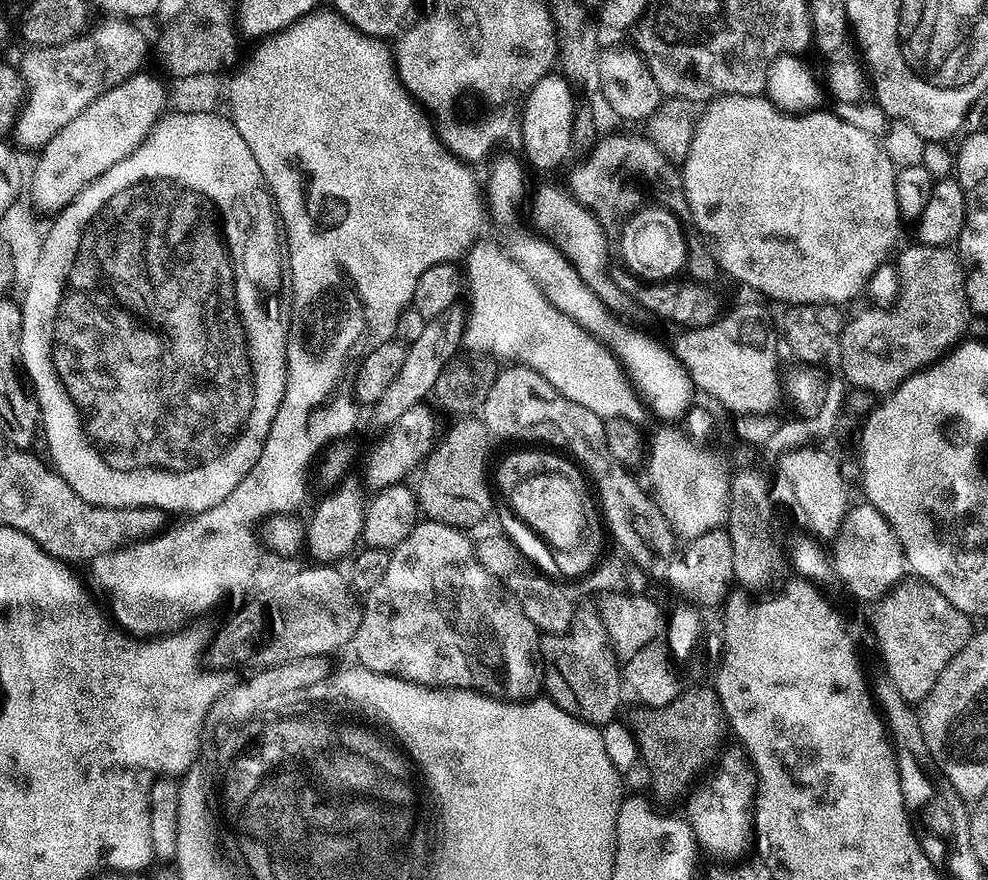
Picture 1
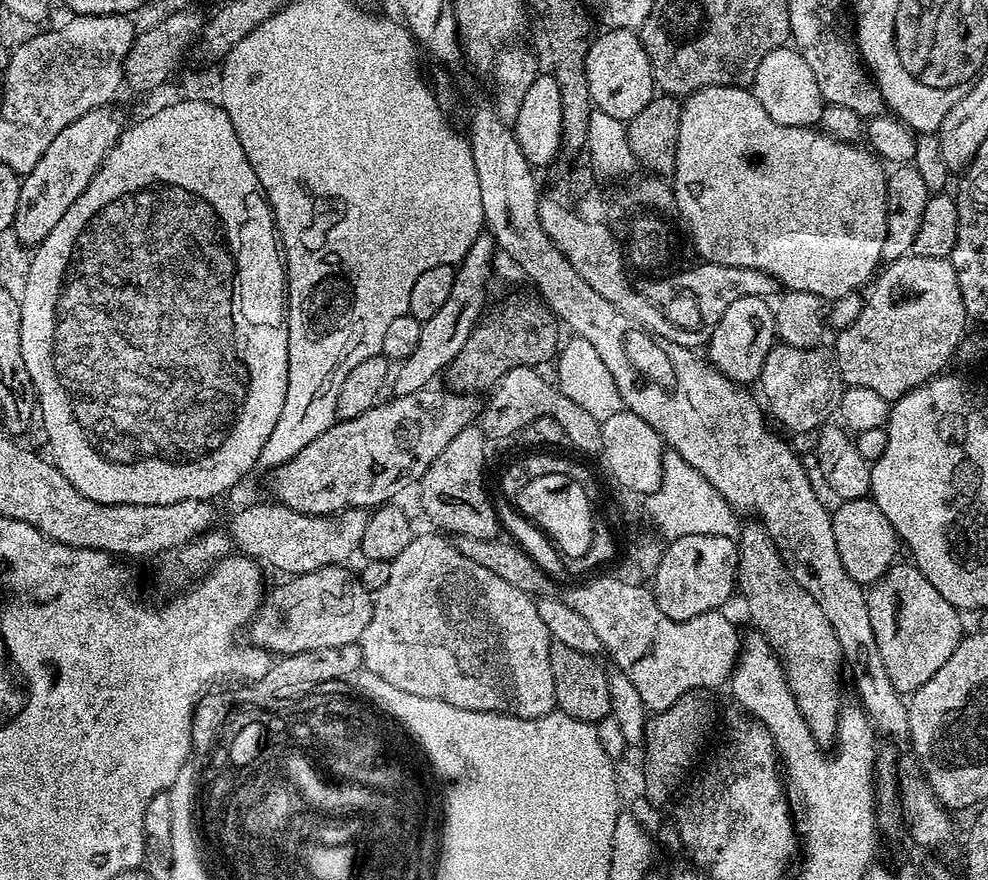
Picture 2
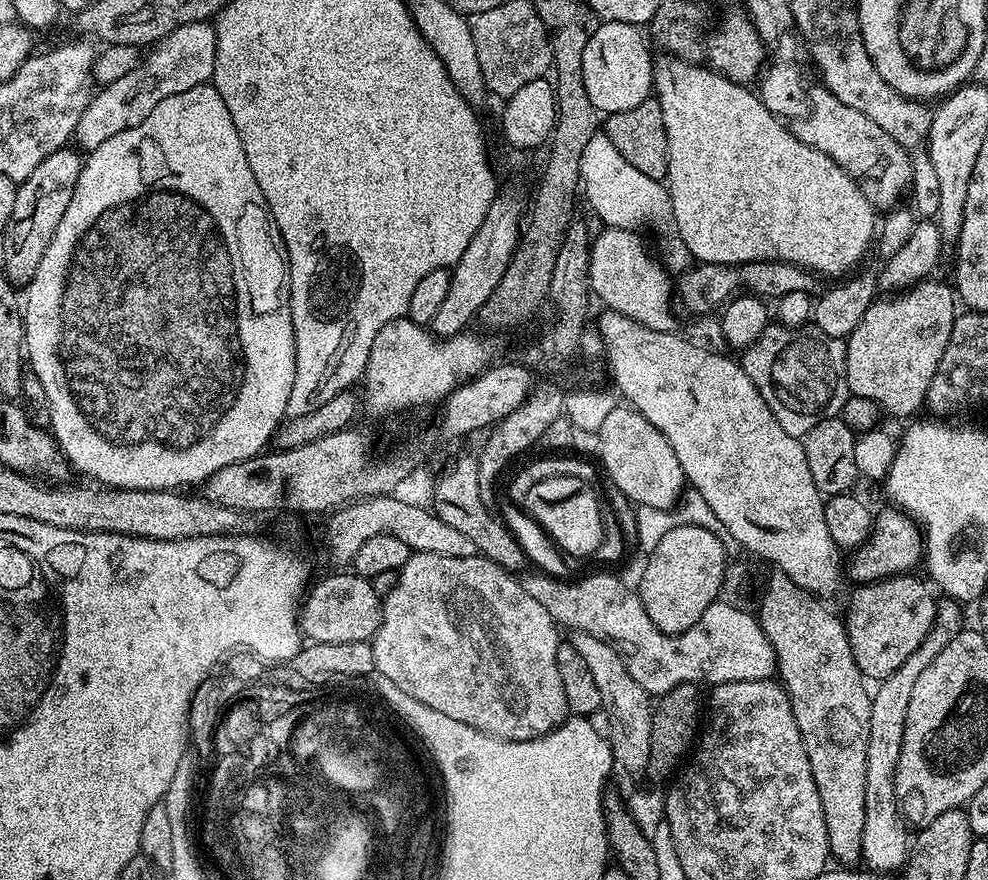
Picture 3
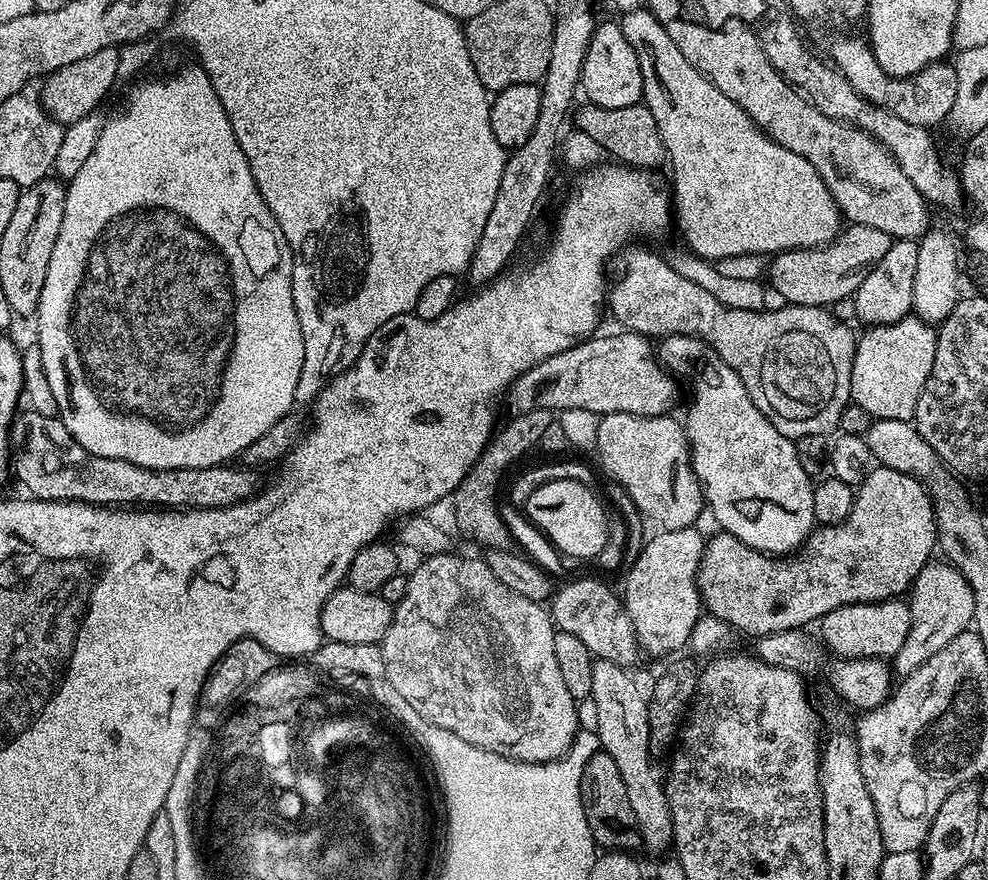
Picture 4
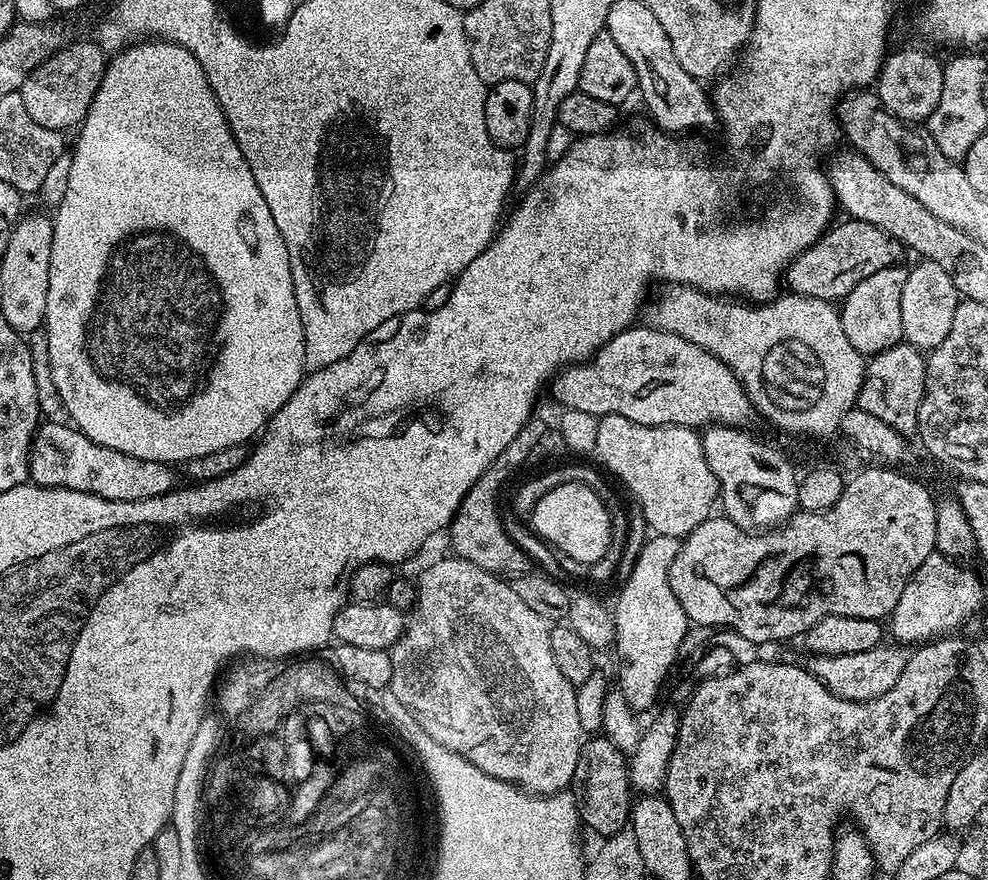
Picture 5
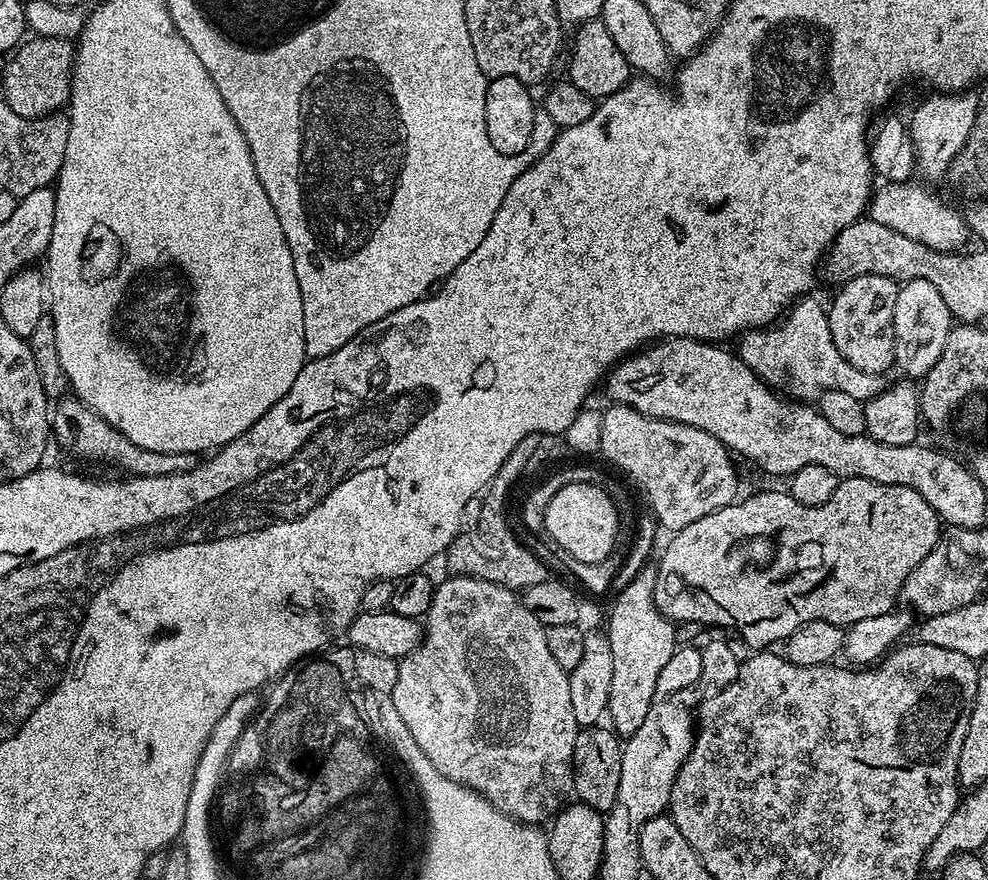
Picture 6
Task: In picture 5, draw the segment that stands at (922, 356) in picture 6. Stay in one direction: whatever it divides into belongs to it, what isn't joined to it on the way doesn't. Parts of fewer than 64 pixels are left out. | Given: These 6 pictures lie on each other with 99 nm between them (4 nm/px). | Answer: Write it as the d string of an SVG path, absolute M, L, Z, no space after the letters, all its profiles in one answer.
M921 259L920 264L908 268L906 286L902 286L902 330L904 340L921 350L937 348L950 334L950 325L954 323L954 310L962 299L957 292L950 274L933 260Z

